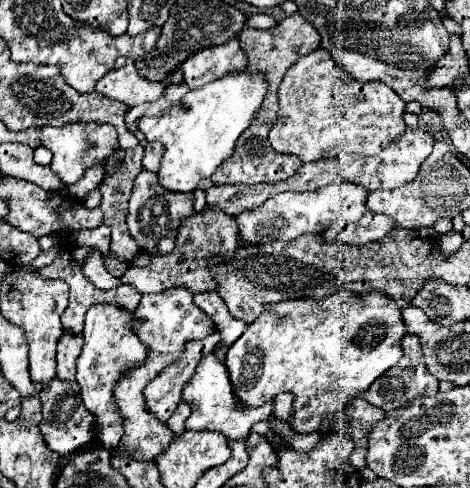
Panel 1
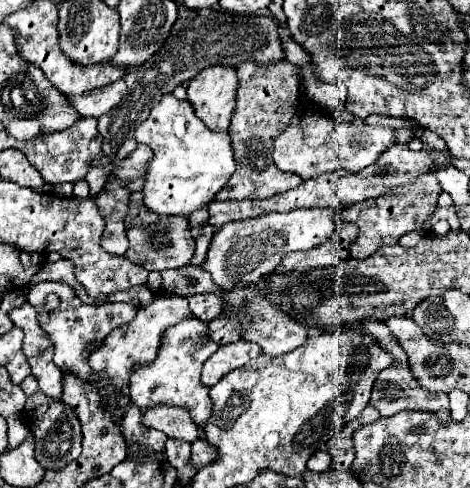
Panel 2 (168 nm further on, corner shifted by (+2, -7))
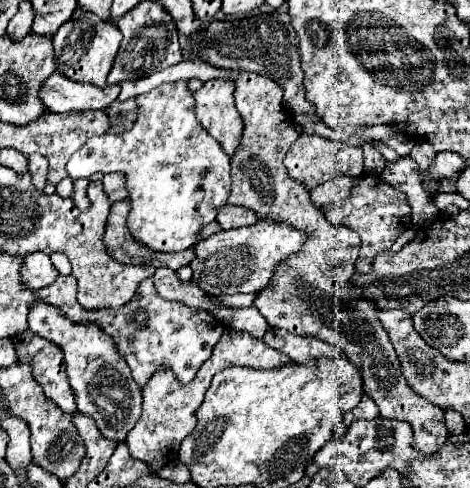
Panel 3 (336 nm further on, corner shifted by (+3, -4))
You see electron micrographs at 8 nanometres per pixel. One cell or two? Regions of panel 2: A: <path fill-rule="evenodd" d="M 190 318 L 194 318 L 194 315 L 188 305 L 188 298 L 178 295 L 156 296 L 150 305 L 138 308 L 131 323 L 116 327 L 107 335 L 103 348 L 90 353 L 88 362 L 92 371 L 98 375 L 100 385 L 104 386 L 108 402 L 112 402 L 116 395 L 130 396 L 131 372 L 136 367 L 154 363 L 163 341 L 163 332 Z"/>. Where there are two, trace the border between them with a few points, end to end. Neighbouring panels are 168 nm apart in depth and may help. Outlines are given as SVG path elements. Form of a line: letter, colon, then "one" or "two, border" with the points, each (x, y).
A: one

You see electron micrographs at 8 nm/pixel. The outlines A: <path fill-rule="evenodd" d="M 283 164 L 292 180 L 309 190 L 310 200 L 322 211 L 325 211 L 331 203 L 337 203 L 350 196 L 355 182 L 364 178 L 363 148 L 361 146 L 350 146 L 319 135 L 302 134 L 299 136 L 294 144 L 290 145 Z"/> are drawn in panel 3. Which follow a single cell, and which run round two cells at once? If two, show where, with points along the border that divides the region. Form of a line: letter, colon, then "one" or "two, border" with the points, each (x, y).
A: two, border (358, 179), (355, 176), (339, 174), (309, 190)

